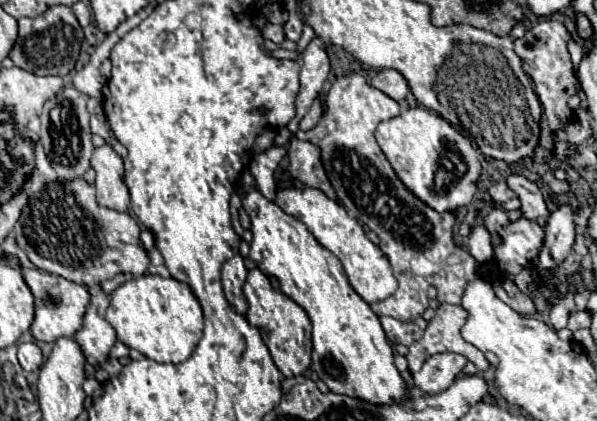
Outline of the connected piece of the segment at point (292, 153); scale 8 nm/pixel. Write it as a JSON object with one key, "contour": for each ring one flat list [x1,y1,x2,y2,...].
{"contour":[[291,140,287,158,289,166,285,168,285,172,287,176,291,176,291,180,299,180,303,186,309,188,319,188,325,196,339,202,335,190,331,188,331,182,327,180,323,162,319,160,319,148,315,148,315,144,305,140]]}

